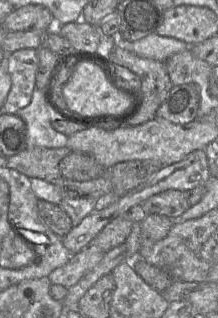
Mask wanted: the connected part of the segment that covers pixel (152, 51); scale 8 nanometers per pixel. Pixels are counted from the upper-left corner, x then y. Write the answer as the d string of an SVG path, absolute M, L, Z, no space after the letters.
M151 33L147 37L135 42L127 42L116 36L114 44L138 56L160 62L166 62L171 56L182 51L191 50L191 46L181 40L160 36L156 33Z

